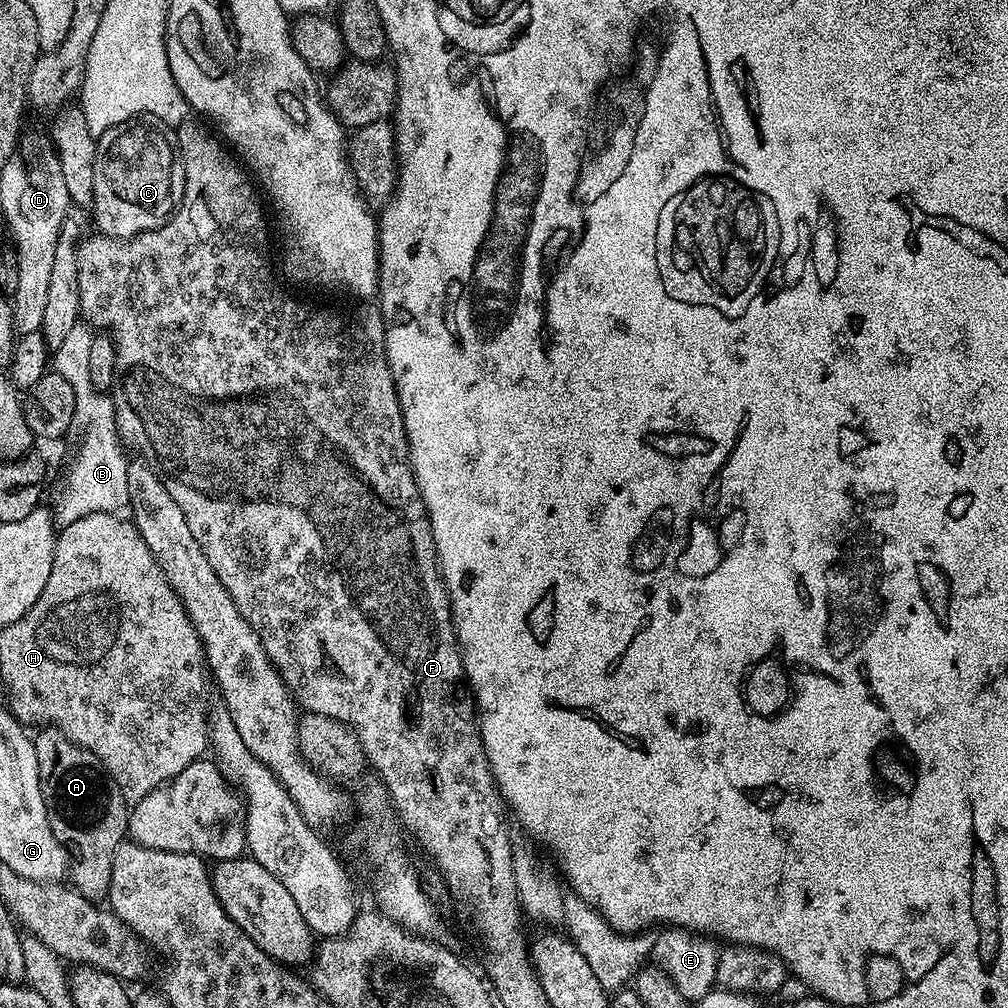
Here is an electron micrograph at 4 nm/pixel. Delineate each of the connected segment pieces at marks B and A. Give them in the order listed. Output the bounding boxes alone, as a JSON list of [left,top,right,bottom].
[[51,322,129,529],[34,726,130,902]]

